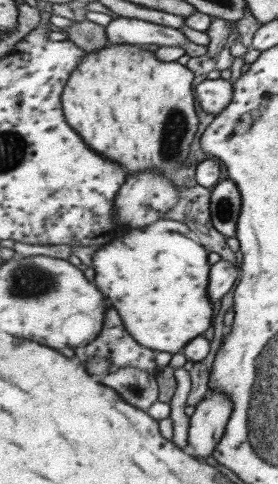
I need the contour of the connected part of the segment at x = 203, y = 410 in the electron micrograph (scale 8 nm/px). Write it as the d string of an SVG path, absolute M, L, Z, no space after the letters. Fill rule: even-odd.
M207 390L205 398L194 405L189 418L188 439L200 462L209 456L223 436L225 424L231 415L231 398L217 390Z

